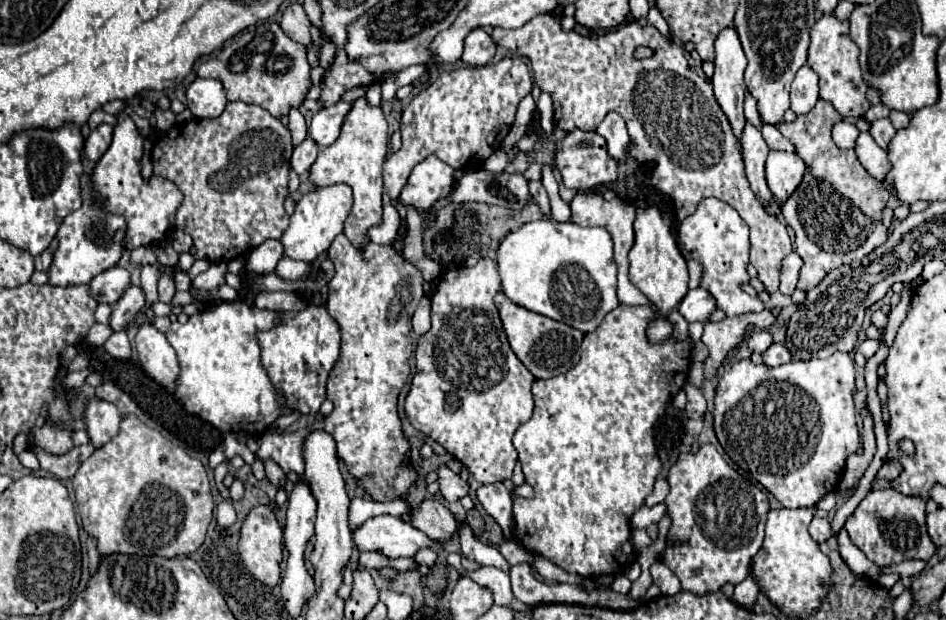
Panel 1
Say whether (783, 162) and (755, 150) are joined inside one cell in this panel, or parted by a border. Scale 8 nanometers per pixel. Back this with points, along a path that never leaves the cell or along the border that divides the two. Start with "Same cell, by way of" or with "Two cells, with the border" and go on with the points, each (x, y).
Two cells, with the border (770, 150), (765, 163), (765, 175), (767, 185), (769, 186), (771, 193), (774, 195), (774, 198), (777, 201)

